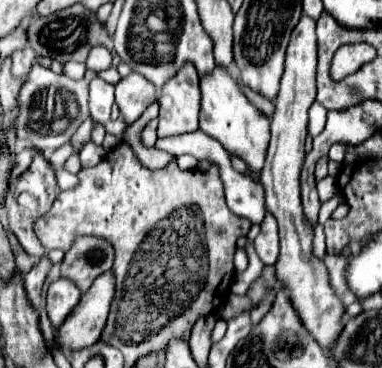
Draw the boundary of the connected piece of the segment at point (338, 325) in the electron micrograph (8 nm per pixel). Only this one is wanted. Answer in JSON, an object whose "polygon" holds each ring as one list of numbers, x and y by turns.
{"polygon":[[301,16,299,24,291,32,291,40,287,46,285,74,281,80,281,90,275,98,275,114,271,118,271,144,267,150,267,160,261,172,261,184,265,188,265,204,269,212,279,222,281,236,281,254,275,264,277,284,287,290,295,312,299,314,307,332,321,344,327,352,331,344,335,344,335,336,343,330,343,300,335,294,329,284,329,272,313,254,313,228,307,224,303,216,303,204,299,196,299,176,305,160,305,136,307,136,307,112,315,102,315,68,317,68,317,36,315,36,315,20,309,16]]}

